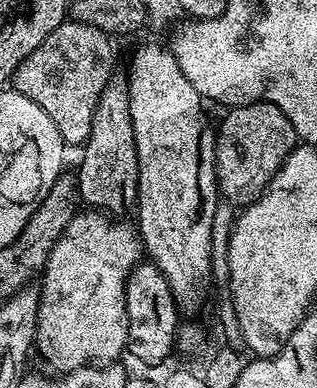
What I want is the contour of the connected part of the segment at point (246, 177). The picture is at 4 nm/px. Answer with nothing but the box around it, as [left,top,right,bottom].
[214,102,296,206]

